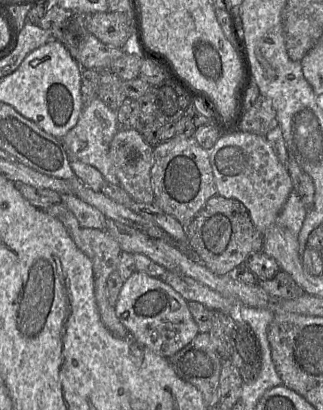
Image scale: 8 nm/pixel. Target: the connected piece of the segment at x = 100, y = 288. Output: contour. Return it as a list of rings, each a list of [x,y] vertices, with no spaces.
[[[63,203],[52,205],[46,208],[45,212],[57,218],[64,225],[77,247],[92,261],[95,299],[104,326],[114,336],[118,338],[127,338],[128,331],[120,322],[116,315],[115,307],[109,304],[107,297],[107,280],[109,276],[117,270],[122,253],[119,243],[106,230],[82,227],[75,215]]]

